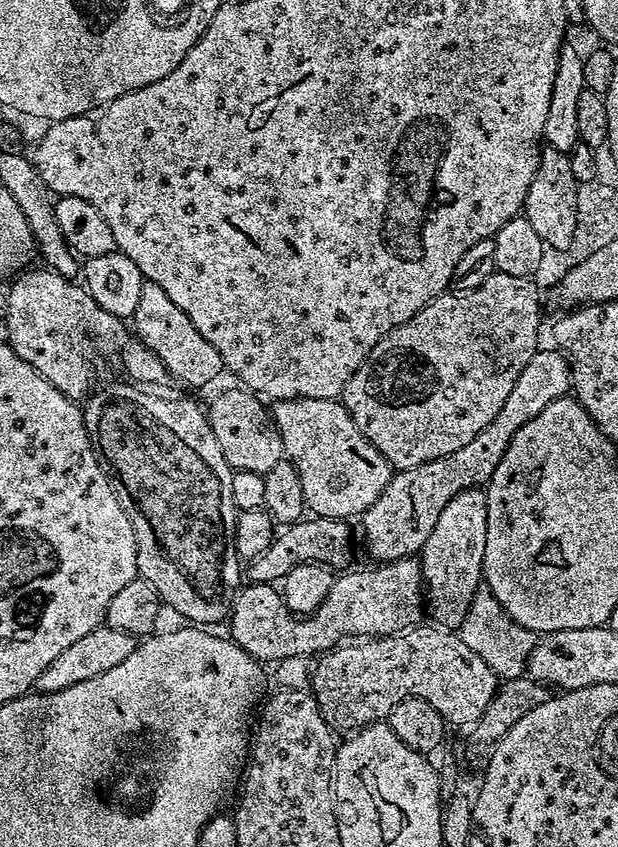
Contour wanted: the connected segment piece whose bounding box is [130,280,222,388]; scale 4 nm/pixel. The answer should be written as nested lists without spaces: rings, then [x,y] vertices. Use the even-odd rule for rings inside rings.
[[[144,281],[130,324],[135,336],[156,355],[158,362],[162,362],[173,381],[176,379],[188,388],[204,388],[222,372],[218,350],[214,350],[214,346],[210,346],[210,342],[206,342],[206,338],[194,330],[190,318],[186,318],[186,314],[182,314],[182,310],[178,310],[178,306],[166,298],[166,290],[154,286],[154,282]]]

